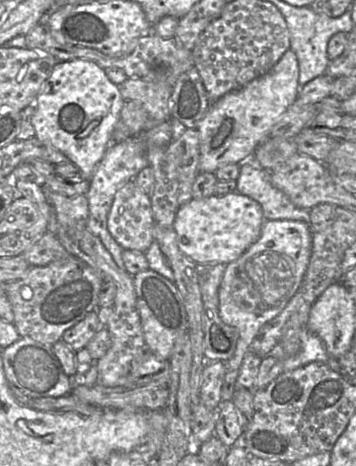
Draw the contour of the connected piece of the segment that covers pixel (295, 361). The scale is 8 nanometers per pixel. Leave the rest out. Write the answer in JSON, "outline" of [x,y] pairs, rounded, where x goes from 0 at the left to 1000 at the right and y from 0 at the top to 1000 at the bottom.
{"outline":[[[865,706],[848,715],[846,745],[834,760],[803,764],[789,740],[778,736],[753,762],[795,773],[795,796],[817,796],[874,777],[907,779],[941,798],[955,796],[947,768],[930,766],[904,730]]]}

